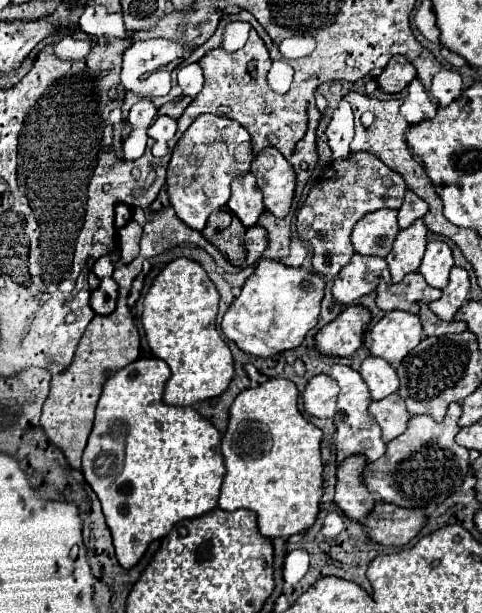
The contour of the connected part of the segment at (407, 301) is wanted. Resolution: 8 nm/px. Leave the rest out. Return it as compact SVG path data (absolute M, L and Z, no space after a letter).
M419 272L407 274L399 284L385 284L377 286L377 306L385 312L389 310L407 310L417 314L419 304L429 304L439 300L441 290L431 288Z

